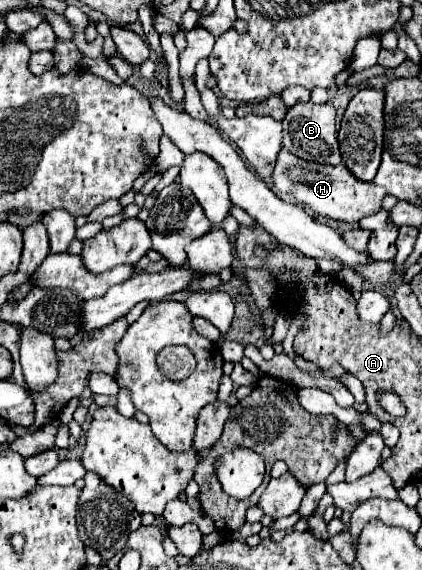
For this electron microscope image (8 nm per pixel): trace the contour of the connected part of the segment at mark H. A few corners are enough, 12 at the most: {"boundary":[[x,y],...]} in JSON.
{"boundary":[[278,152],[272,182],[314,214],[360,222],[384,188]]}

